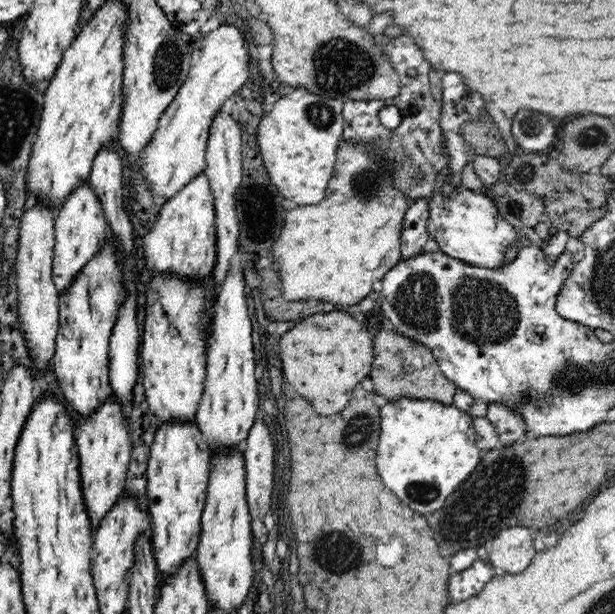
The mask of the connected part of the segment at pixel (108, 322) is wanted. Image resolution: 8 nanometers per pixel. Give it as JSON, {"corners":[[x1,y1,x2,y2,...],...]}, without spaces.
{"corners":[[111,242,83,268,69,290,59,294,59,329,56,336,52,370,57,374,63,398,83,418,91,418,111,395,109,384,109,338,115,327,116,312,123,303,119,261]]}

